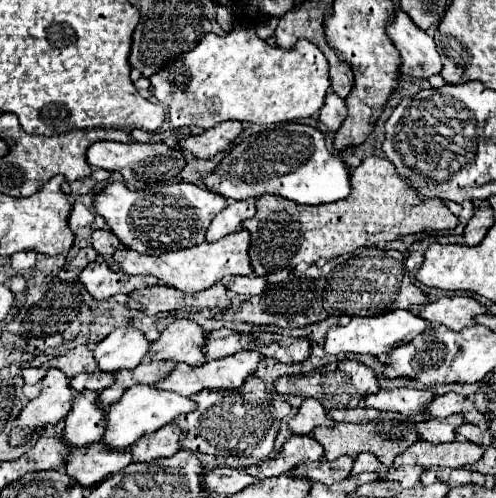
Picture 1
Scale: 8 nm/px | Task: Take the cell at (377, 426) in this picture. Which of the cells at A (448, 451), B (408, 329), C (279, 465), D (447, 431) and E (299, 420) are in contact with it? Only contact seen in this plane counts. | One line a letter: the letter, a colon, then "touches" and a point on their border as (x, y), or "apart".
A: touches (404, 450)
B: apart
C: touches (319, 443)
D: touches (416, 431)
E: touches (322, 426)

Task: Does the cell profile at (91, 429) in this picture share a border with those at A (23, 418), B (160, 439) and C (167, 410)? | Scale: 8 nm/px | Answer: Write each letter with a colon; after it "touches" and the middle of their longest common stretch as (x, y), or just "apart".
A: touches (69, 408)
B: apart
C: touches (105, 425)

